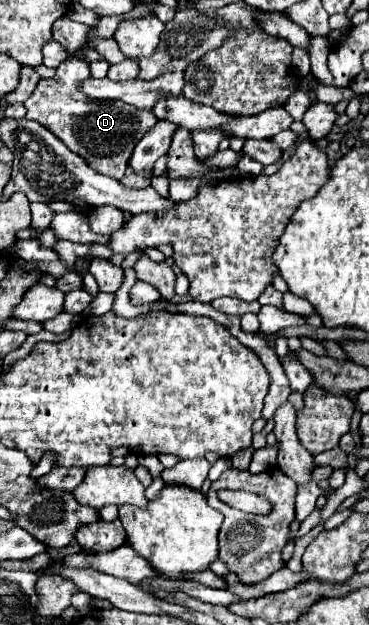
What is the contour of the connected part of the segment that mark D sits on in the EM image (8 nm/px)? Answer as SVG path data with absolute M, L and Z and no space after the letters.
M67 16L55 22L53 40L57 40L69 52L69 58L57 68L57 74L53 78L39 80L35 92L25 102L25 118L35 120L43 128L51 130L59 140L67 144L71 152L81 154L95 172L121 180L135 144L157 124L157 118L151 110L139 110L119 100L91 100L81 92L81 84L83 80L91 78L91 70L77 52L87 42L89 32L93 32L91 26L73 22Z

